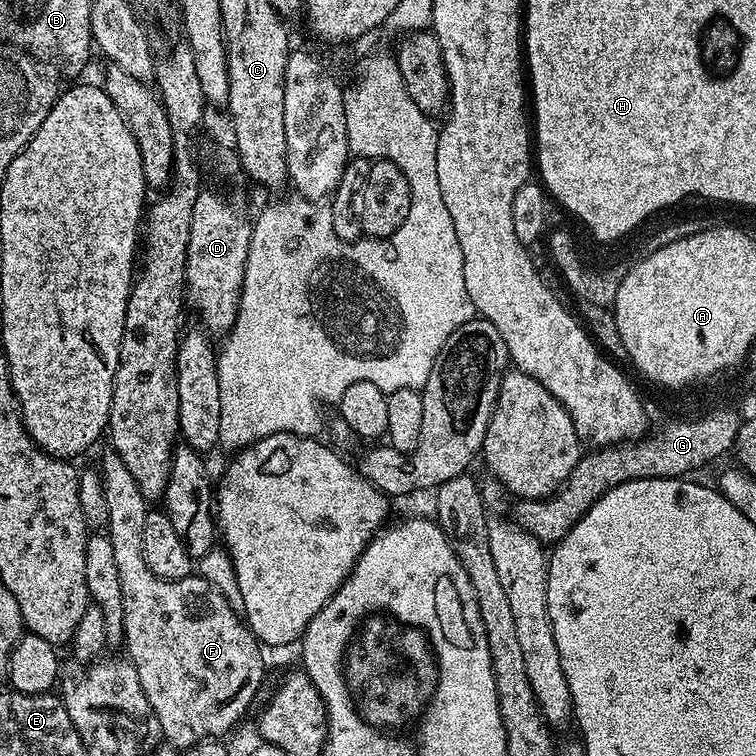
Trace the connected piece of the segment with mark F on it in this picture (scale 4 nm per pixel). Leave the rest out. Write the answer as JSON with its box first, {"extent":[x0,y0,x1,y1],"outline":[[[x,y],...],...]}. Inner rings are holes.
{"extent":[98,450,264,750],"outline":[[[108,450],[98,463],[100,481],[104,484],[106,494],[106,506],[108,507],[108,522],[106,525],[106,535],[110,538],[110,543],[114,546],[114,559],[118,561],[118,578],[122,578],[122,598],[124,599],[124,635],[122,637],[123,647],[128,647],[127,659],[138,670],[138,682],[142,682],[142,690],[152,707],[152,715],[158,718],[160,735],[171,747],[187,750],[200,743],[201,740],[209,738],[223,737],[223,732],[228,732],[244,716],[244,711],[252,704],[252,699],[256,696],[256,691],[260,688],[260,683],[264,680],[264,656],[262,645],[257,640],[256,635],[248,629],[247,623],[242,619],[241,613],[236,612],[228,605],[228,600],[211,584],[208,580],[203,580],[199,574],[193,574],[181,580],[163,580],[155,576],[146,566],[146,558],[142,554],[142,526],[146,522],[150,511],[149,501],[144,499],[142,490],[138,490],[138,482],[134,482],[134,474],[126,470],[126,462],[117,452]]]}

